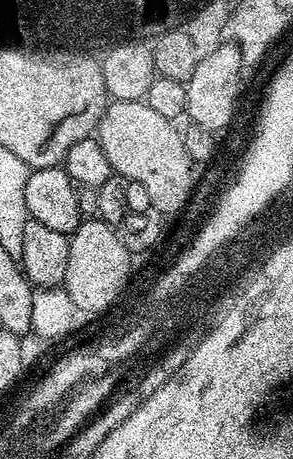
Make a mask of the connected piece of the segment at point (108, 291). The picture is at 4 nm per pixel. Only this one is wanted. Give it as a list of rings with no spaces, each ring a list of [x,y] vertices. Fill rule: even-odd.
[[[84,218],[72,233],[68,245],[70,259],[66,261],[66,278],[62,285],[64,293],[74,302],[77,313],[85,314],[89,309],[104,308],[116,292],[124,278],[129,276],[134,268],[134,256],[126,246],[122,246],[122,238],[110,230],[105,220],[99,218]]]

